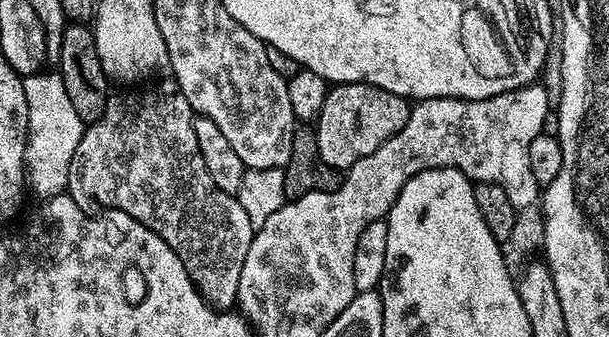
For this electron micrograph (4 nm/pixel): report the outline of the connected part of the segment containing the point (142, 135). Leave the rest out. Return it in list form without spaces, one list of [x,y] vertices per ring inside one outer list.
[[[169,85],[165,91],[144,90],[148,89],[137,90],[140,91],[137,95],[113,94],[109,98],[102,117],[98,117],[96,123],[85,126],[82,141],[78,141],[78,149],[74,149],[74,161],[70,165],[67,190],[73,196],[81,197],[80,195],[85,195],[86,198],[93,199],[100,206],[100,209],[126,213],[130,217],[134,217],[134,221],[146,225],[146,229],[158,233],[158,237],[162,237],[162,241],[166,241],[166,245],[170,245],[170,249],[174,249],[174,253],[178,253],[178,261],[182,261],[190,281],[211,307],[218,311],[235,308],[236,298],[238,297],[238,281],[242,277],[242,261],[246,261],[246,253],[250,249],[250,241],[254,234],[254,229],[250,225],[250,217],[246,217],[246,209],[242,209],[237,196],[222,193],[222,189],[218,189],[218,185],[214,185],[214,180],[210,178],[210,172],[206,170],[206,161],[202,161],[202,153],[198,149],[198,137],[194,137],[194,112],[184,94],[172,85]]]

